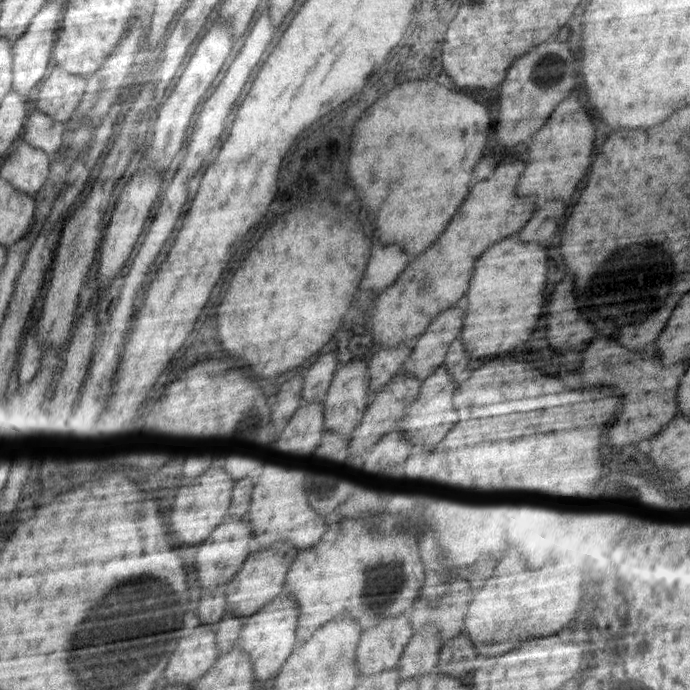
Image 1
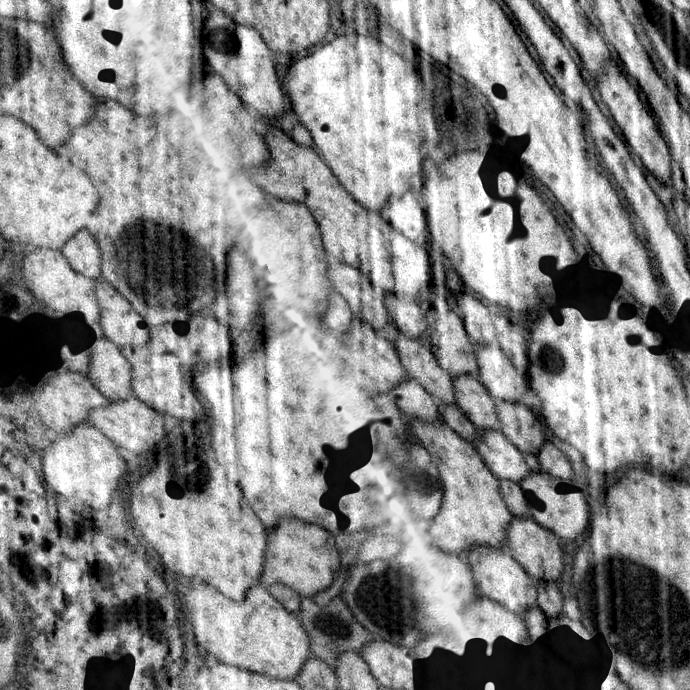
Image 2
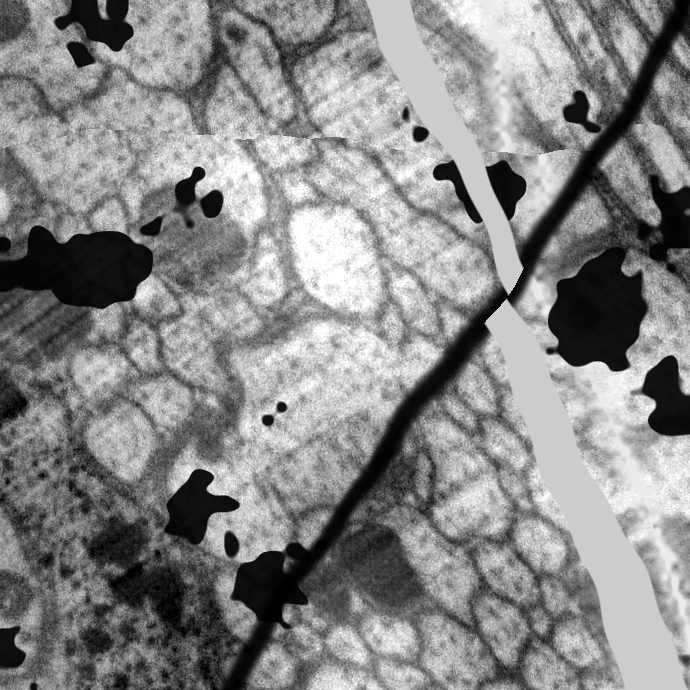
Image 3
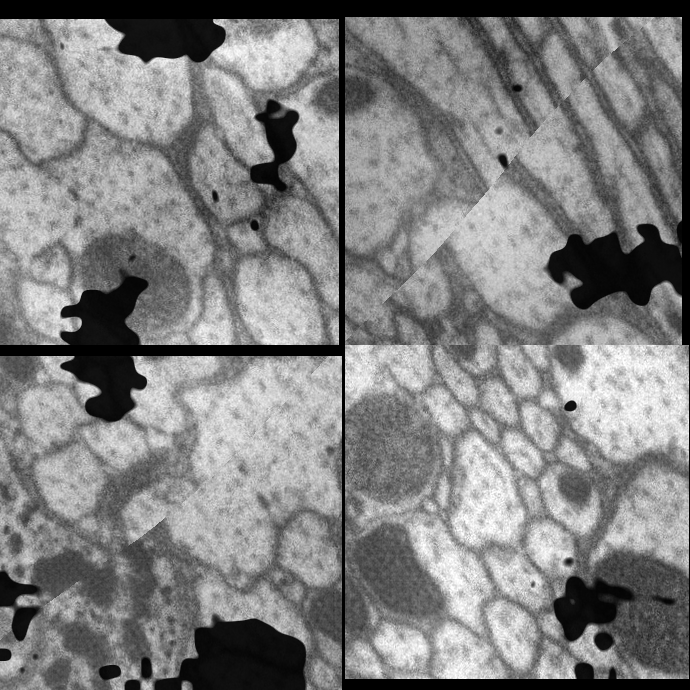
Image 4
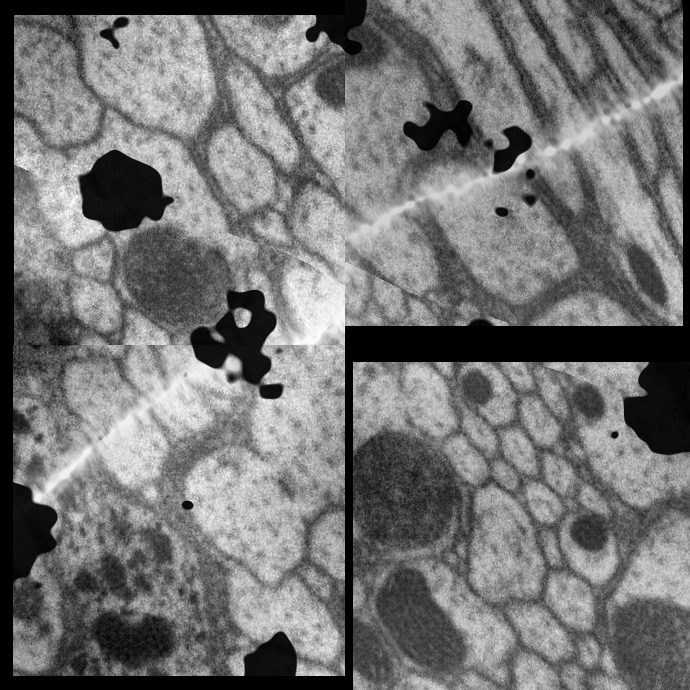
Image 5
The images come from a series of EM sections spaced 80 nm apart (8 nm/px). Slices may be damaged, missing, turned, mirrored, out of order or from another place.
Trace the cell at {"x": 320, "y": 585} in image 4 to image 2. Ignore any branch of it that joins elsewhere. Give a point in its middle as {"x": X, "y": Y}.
{"x": 302, "y": 556}

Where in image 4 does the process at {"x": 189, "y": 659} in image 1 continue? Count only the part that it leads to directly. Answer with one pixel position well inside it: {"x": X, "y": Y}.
{"x": 585, "y": 640}

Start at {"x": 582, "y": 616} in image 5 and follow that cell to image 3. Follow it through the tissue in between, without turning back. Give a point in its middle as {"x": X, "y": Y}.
{"x": 543, "y": 548}

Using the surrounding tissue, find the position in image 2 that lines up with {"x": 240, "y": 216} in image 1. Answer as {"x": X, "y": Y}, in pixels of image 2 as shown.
{"x": 538, "y": 150}

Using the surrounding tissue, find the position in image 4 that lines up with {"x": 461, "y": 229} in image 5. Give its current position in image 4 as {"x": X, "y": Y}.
{"x": 482, "y": 260}

